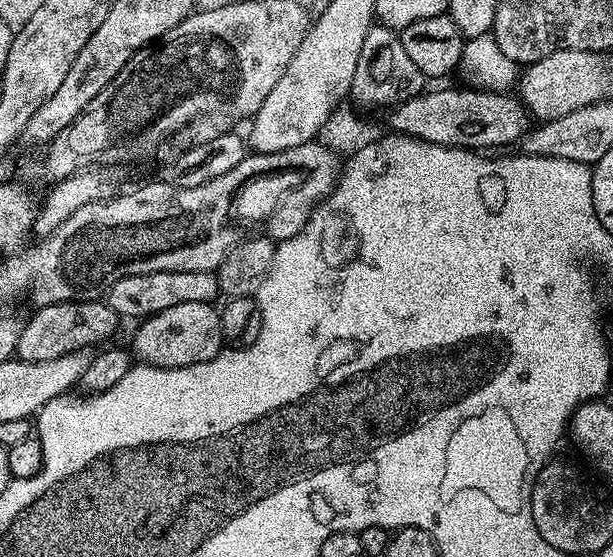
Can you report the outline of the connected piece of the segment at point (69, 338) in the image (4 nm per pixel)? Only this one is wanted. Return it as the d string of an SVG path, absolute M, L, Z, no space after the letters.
M103 300L96 302L60 302L50 306L38 306L32 311L34 314L24 319L19 344L17 345L16 357L22 362L43 362L55 360L59 356L67 356L76 350L89 350L100 347L117 330L119 319L115 312Z

